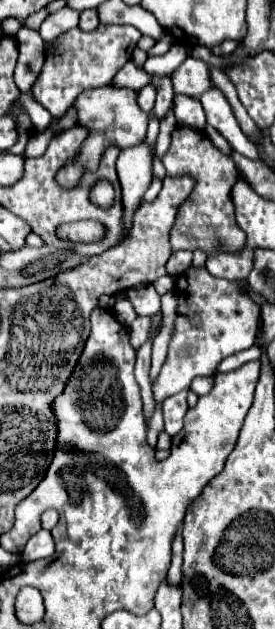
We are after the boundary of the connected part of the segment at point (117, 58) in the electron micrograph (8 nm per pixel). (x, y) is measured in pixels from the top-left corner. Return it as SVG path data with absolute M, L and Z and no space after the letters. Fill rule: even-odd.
M98 25L94 31L74 27L50 41L52 53L46 55L42 71L32 85L32 97L44 105L52 117L62 117L74 99L86 89L108 85L114 75L132 59L132 51L142 33L132 25Z

